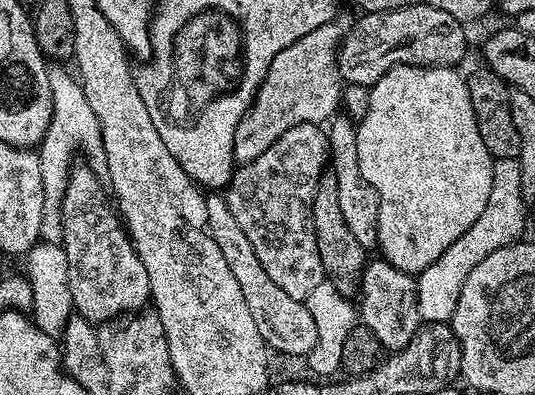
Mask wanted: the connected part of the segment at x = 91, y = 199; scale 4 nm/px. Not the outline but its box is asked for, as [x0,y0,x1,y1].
[59,163,150,322]

